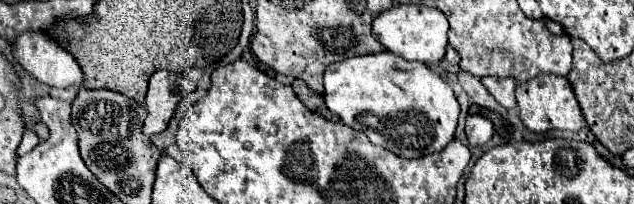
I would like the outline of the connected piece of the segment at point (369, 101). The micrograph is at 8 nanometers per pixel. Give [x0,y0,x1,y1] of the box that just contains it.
[323,51,459,159]

